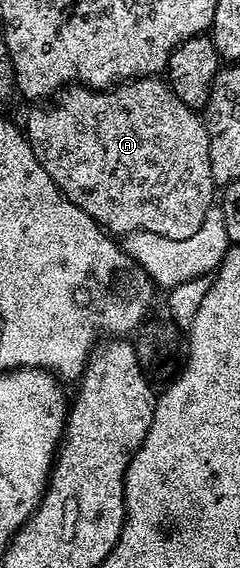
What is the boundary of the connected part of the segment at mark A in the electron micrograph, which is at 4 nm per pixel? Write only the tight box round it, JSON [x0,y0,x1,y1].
[22,75,218,238]

